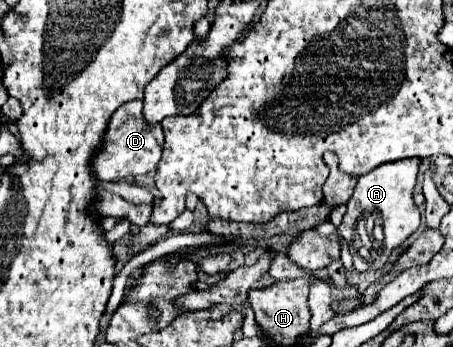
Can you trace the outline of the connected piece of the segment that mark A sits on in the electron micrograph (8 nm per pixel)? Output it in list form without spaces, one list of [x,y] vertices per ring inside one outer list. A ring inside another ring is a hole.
[[[416,157],[394,161],[394,163],[384,163],[376,169],[372,169],[370,173],[358,177],[358,183],[356,183],[356,189],[348,201],[348,211],[344,215],[342,225],[336,229],[336,227],[326,227],[326,223],[320,223],[314,229],[320,235],[332,235],[338,231],[348,241],[356,271],[364,273],[368,269],[380,269],[388,261],[392,249],[398,247],[420,225],[420,211],[412,201],[418,171],[420,171],[420,159],[416,159]],[[370,215],[374,215],[374,217],[380,215],[380,219],[382,219],[382,233],[384,233],[382,243],[370,241],[372,237],[368,237],[368,233],[372,229],[368,225]]]

